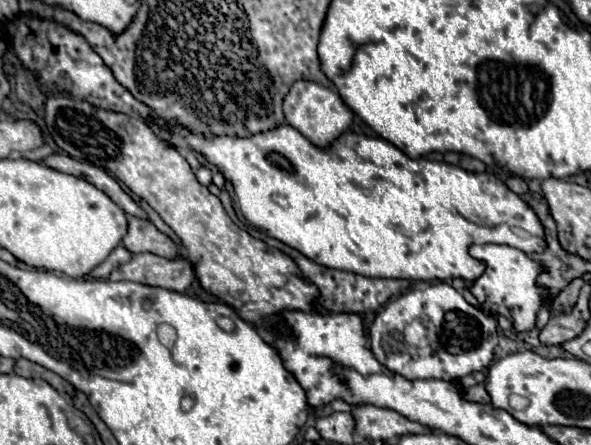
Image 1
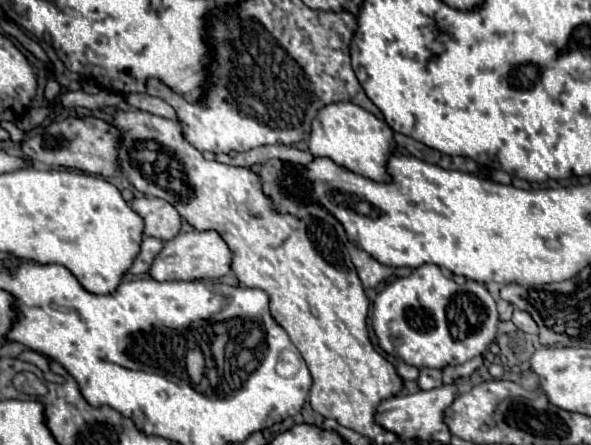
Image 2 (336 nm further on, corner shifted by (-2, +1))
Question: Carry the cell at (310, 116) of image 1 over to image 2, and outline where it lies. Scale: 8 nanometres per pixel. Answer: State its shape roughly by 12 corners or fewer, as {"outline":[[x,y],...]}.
{"outline":[[352,102],[318,110],[308,148],[386,182],[390,126]]}

